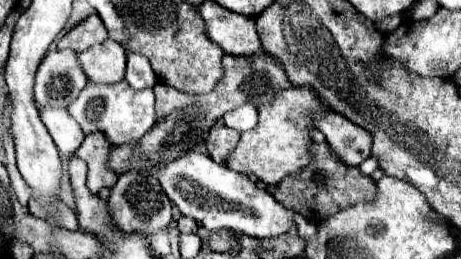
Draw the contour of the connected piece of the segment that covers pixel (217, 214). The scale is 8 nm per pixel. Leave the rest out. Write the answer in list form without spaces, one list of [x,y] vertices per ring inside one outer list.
[[[137,141],[113,147],[107,159],[107,167],[115,175],[127,173],[131,169],[151,171],[169,199],[179,207],[179,211],[185,217],[201,221],[207,229],[227,227],[235,233],[263,239],[281,235],[285,233],[285,229],[289,229],[289,225],[295,225],[295,213],[277,203],[269,191],[259,189],[247,175],[235,173],[231,169],[209,169],[209,165],[203,165],[203,153],[189,151],[175,161],[153,163],[153,159],[147,157],[145,151],[137,151],[137,147]]]

